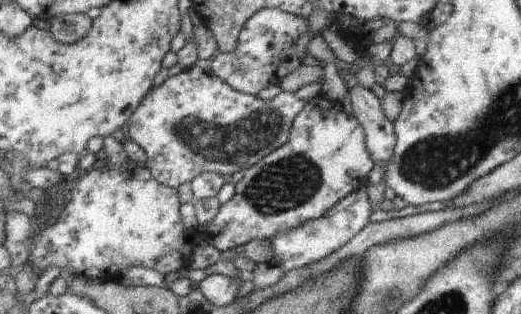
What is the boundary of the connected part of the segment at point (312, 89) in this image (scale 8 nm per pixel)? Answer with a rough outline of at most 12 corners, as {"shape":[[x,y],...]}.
{"shape":[[195,65],[125,133],[177,188],[289,141],[321,82],[264,100]]}

